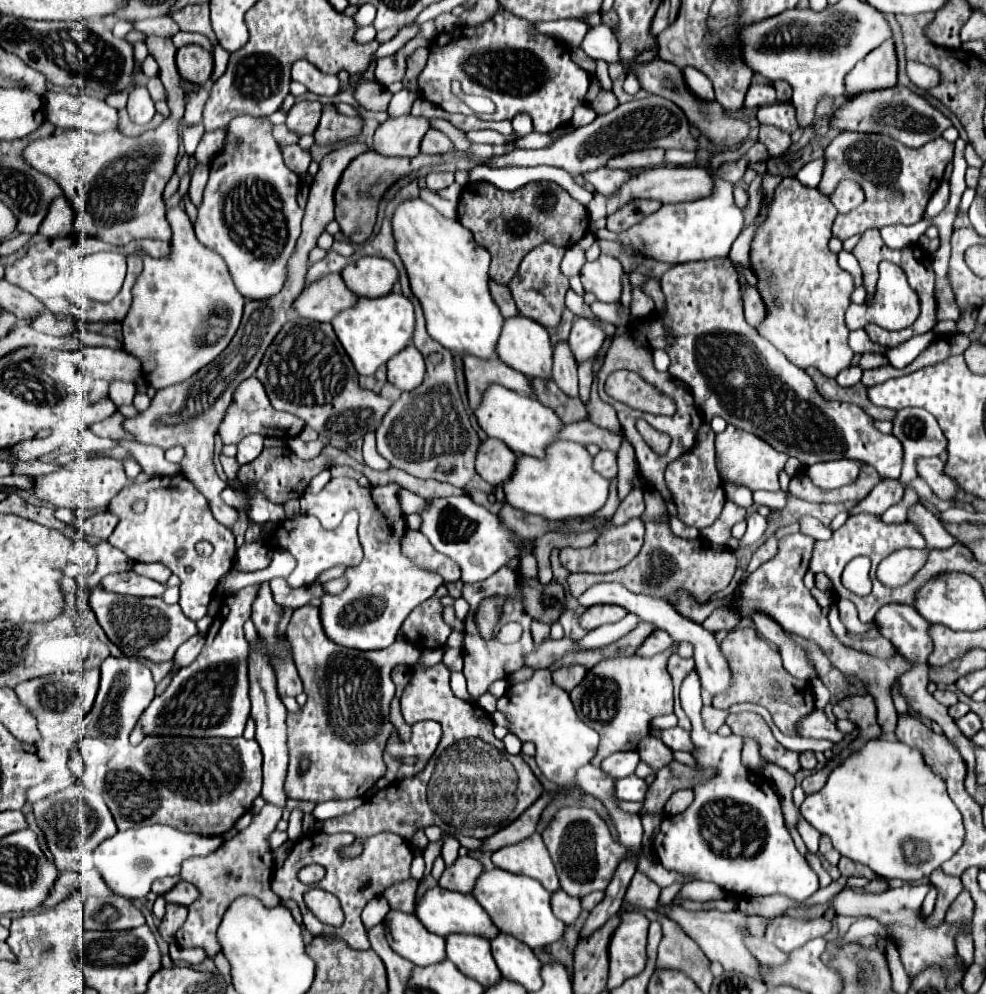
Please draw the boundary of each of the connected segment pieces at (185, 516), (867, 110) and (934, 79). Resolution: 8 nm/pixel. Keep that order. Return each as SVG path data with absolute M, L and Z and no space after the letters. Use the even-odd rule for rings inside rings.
M163 475L153 477L147 483L125 487L109 503L111 513L119 515L119 523L109 537L109 543L121 549L133 561L159 561L167 565L181 579L181 599L179 605L191 621L199 621L211 601L211 593L219 579L235 563L235 537L211 515L209 501L183 477L183 475ZM145 501L145 511L135 513L133 503ZM201 539L211 539L215 551L209 557L201 557L195 551L195 543Z
M891 87L891 89L863 93L851 101L847 101L831 117L831 125L841 131L883 133L883 135L889 135L889 137L901 141L907 147L921 147L927 141L941 137L941 133L947 127L951 127L951 121L941 111L931 107L923 97L909 91L907 87Z
M907 61L907 77L921 89L927 89L939 83L939 71L935 67L927 67L915 61Z

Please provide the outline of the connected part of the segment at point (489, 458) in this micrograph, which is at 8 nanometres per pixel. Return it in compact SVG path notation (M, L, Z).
M487 439L479 447L475 469L489 485L503 485L511 479L515 463L517 455L505 443L497 439Z

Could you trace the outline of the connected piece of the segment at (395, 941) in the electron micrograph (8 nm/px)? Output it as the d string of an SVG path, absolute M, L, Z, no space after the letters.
M389 911L385 919L389 927L389 943L395 953L419 967L435 965L447 959L445 937L429 933L415 915Z

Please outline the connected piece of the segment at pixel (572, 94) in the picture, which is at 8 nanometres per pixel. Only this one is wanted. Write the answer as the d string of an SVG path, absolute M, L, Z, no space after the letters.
M501 9L491 21L487 21L479 27L461 25L461 27L455 27L453 31L439 33L437 39L433 41L433 45L429 47L427 65L425 65L423 73L419 75L419 85L423 87L427 101L431 101L433 105L437 105L449 113L471 115L473 111L451 91L451 79L461 81L463 93L483 95L495 103L495 107L497 107L495 113L477 115L477 117L487 119L487 121L503 121L503 119L511 121L515 115L527 113L533 119L533 127L537 133L547 133L557 127L569 125L571 117L573 117L573 109L577 105L587 103L587 89L591 83L591 75L571 61L569 51L563 43L559 43L551 37L543 37L529 21L515 17L505 9Z

